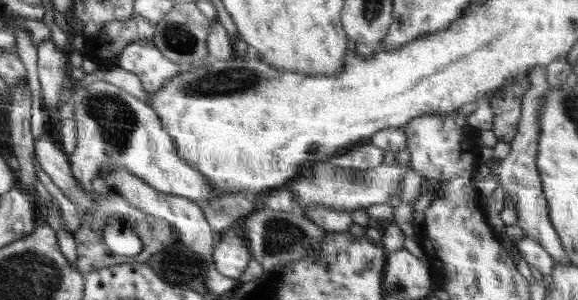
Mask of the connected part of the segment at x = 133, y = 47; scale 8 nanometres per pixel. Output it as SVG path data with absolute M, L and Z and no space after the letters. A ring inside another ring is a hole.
M150 39L132 41L123 48L117 67L135 73L149 94L165 86L167 80L179 75L185 65L171 62Z

